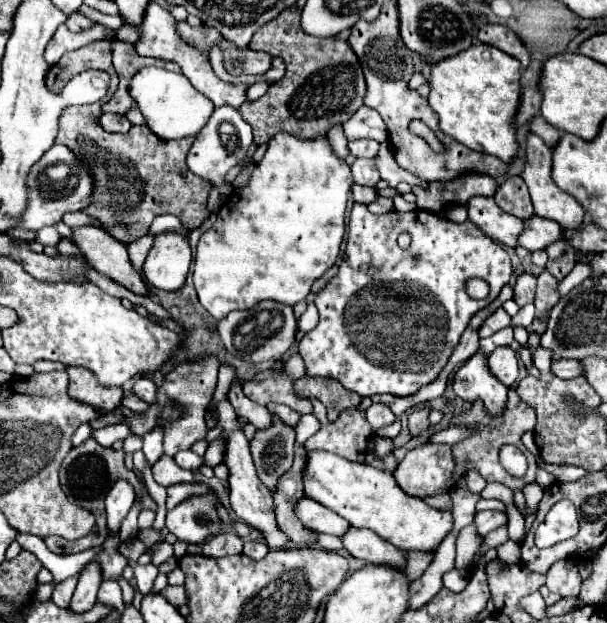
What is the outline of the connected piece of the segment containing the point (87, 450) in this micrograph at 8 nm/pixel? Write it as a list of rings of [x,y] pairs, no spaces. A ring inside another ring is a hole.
[[[92,437],[86,439],[80,447],[74,447],[62,461],[60,465],[60,485],[66,493],[66,497],[76,503],[78,507],[84,507],[88,511],[94,513],[96,517],[96,525],[92,527],[92,531],[82,537],[82,539],[76,539],[76,541],[66,541],[66,539],[44,539],[46,547],[54,553],[60,553],[60,555],[68,555],[68,553],[80,553],[80,551],[86,551],[90,547],[98,547],[104,539],[106,539],[106,511],[104,511],[104,495],[110,487],[110,483],[114,483],[116,479],[128,479],[136,493],[142,497],[142,507],[144,509],[158,509],[158,505],[150,499],[150,495],[146,493],[146,487],[138,481],[136,473],[128,471],[126,465],[124,465],[124,449],[116,451],[112,447],[102,447],[98,441],[94,441]]]

